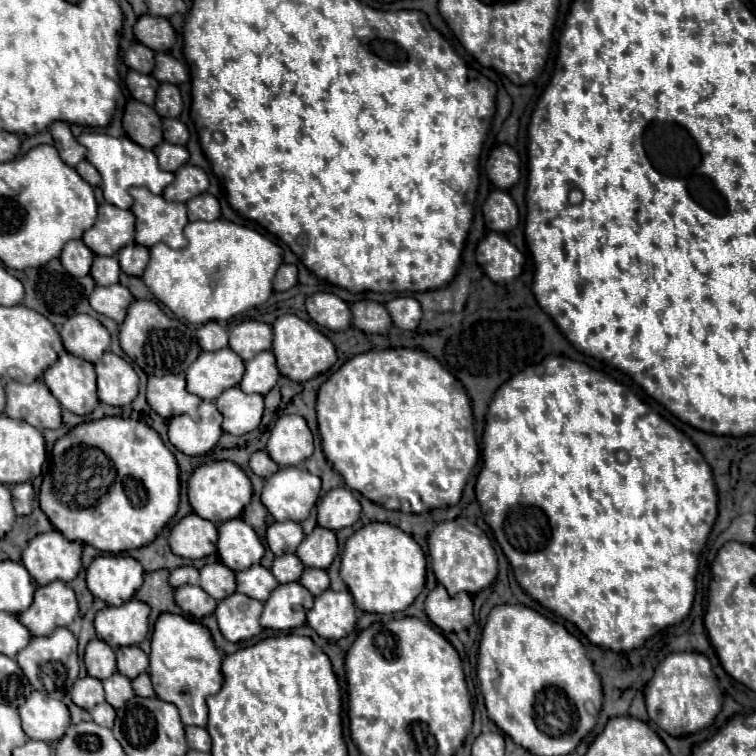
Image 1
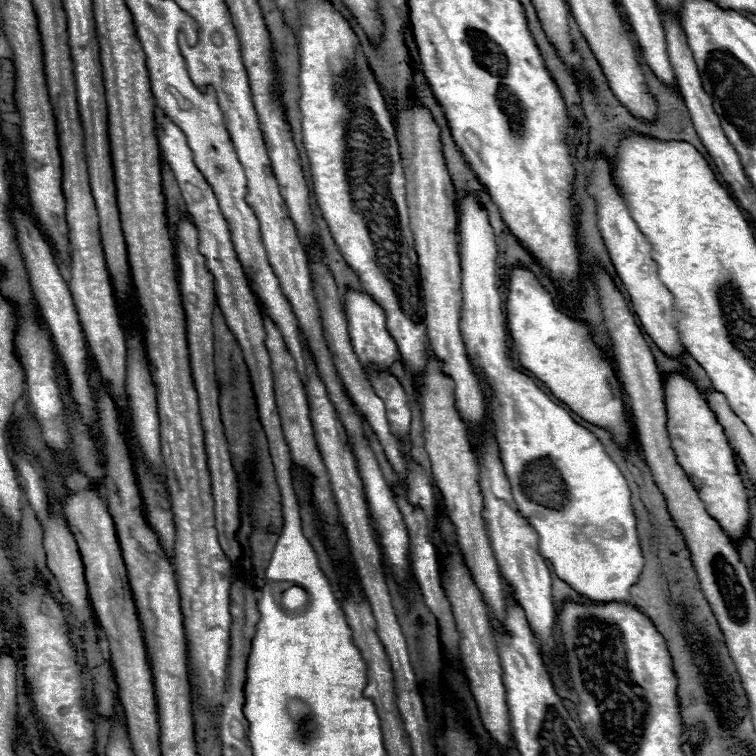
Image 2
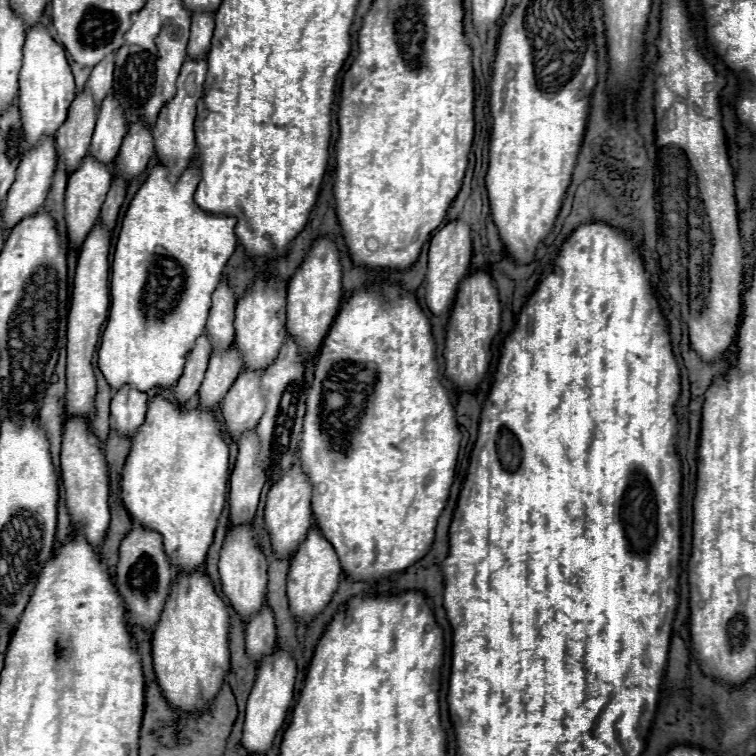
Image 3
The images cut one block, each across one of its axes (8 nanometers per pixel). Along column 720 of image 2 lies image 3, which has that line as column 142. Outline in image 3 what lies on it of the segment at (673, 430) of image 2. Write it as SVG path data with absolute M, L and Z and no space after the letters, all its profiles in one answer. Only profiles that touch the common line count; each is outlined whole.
M158 394L148 406L146 422L134 436L130 456L122 470L122 500L138 524L146 524L146 528L154 528L154 532L162 536L166 556L170 556L170 566L176 574L192 574L204 564L214 540L218 516L226 504L228 476L228 444L222 438L214 412L202 412L200 406L184 410Z

